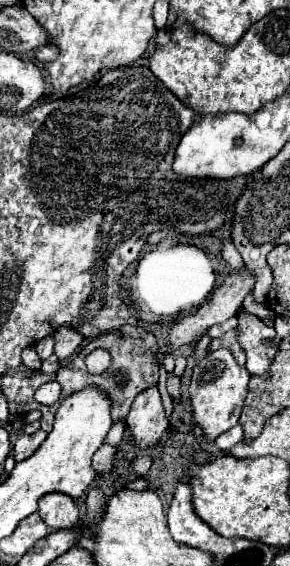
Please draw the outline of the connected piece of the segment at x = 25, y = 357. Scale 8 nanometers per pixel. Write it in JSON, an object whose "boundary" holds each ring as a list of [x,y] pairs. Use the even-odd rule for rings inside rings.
{"boundary":[[[30,346],[30,348],[26,348],[24,352],[22,352],[22,364],[26,366],[26,368],[30,368],[30,370],[38,370],[40,368],[40,358],[38,358],[38,354],[36,354],[36,350]]]}

